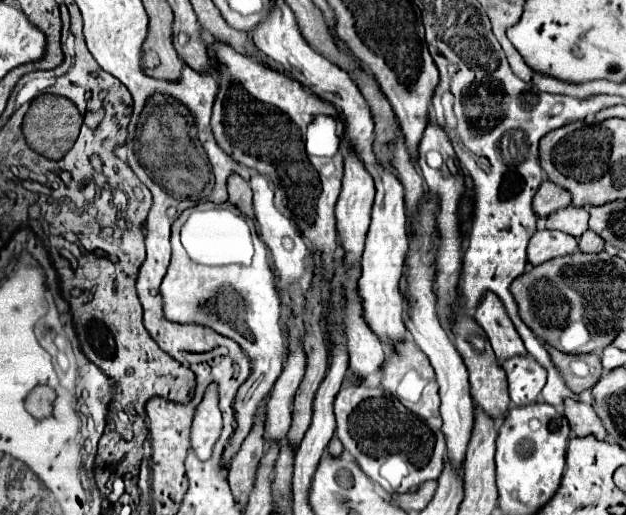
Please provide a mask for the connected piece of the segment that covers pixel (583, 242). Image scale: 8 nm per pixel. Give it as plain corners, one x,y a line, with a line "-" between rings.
585,231
581,237
579,237
579,249
583,253
599,253
603,251
605,247
605,241
597,235
597,233
591,233
591,231

